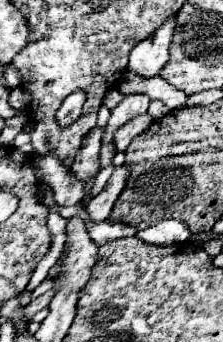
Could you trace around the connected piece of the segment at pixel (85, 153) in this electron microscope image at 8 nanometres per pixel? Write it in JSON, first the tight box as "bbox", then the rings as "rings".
{"bbox":[70,128,102,182],"rings":[[[92,128],[84,140],[82,146],[76,154],[74,164],[70,166],[70,172],[80,180],[86,182],[92,176],[96,176],[100,172],[100,164],[98,164],[98,152],[102,146],[102,130],[100,128]]]}

